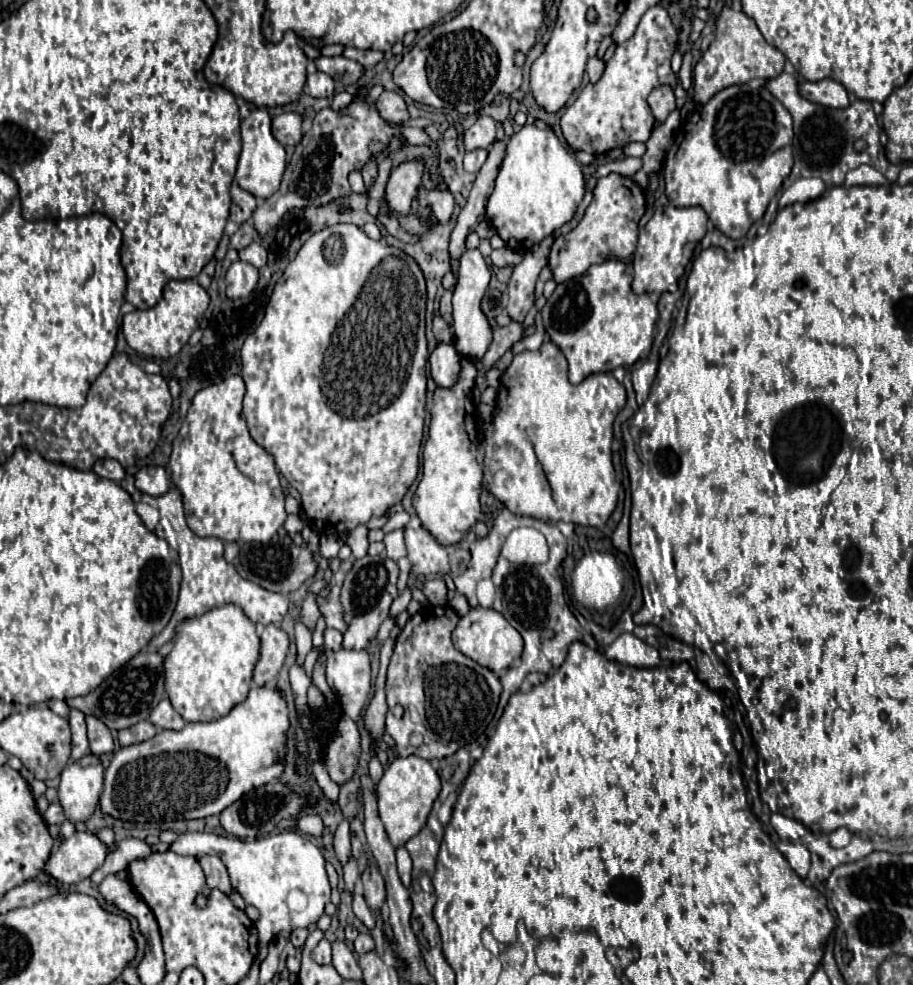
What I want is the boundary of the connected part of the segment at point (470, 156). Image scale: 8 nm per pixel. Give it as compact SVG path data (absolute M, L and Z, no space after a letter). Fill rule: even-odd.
M477 148L477 150L465 152L463 166L465 166L467 172L479 172L481 166L485 164L485 160L487 160L487 150L485 148Z

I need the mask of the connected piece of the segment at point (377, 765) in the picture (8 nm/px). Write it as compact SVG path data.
M375 754L374 756L372 756L371 764L369 761L369 775L374 784L374 791L376 794L376 798L377 798L377 786L378 786L378 783L379 783L381 777L383 776L383 772L384 772L384 770L382 768L382 765L378 760L377 754Z

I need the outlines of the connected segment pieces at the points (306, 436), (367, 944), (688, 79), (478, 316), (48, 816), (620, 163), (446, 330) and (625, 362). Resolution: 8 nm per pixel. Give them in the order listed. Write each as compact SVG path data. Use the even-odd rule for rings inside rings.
M355 224L327 226L319 232L315 232L315 236L311 236L303 244L303 248L297 252L297 258L287 266L282 278L275 284L275 292L267 304L263 322L257 326L257 330L251 336L247 336L247 340L241 348L241 360L243 360L241 376L247 386L247 392L243 398L243 416L247 420L251 438L259 446L263 446L269 454L275 456L275 464L277 464L279 472L301 494L301 508L303 508L309 524L325 534L335 534L339 538L345 538L355 526L367 524L371 516L375 516L375 514L385 516L387 508L393 504L399 504L401 498L405 496L405 492L409 490L409 486L413 484L413 480L417 478L419 446L421 446L421 438L423 438L423 422L425 422L426 415L427 384L425 382L427 382L427 376L425 376L425 364L429 358L427 340L425 340L425 300L427 300L427 292L425 292L423 272L409 254L405 254L403 250L399 250L395 246L383 244L379 240L371 240ZM353 306L357 306L357 312L359 312L357 324L361 324L361 320L363 320L363 334L357 336L357 360L365 360L365 364L357 364L357 372L353 372L353 396L349 400L349 406L339 414L329 408L329 404L321 392L323 356L325 356L325 350L331 342L331 334L333 334L337 322L341 322Z
M359 934L359 936L357 936L357 940L355 940L355 952L357 952L359 956L371 952L373 948L375 948L375 944L373 944L371 934Z
M692 54L683 56L683 66L681 66L681 72L679 72L679 80L681 80L685 90L689 90L689 86L692 86Z
M467 250L461 258L461 266L459 266L459 280L455 286L455 294L453 294L453 330L455 330L455 348L459 354L473 358L473 360L481 360L487 352L487 344L491 344L491 328L487 318L481 312L481 298L489 286L489 270L485 264L485 258L481 256L479 250Z
M49 804L49 808L47 808L45 814L43 814L43 820L45 820L47 824L57 824L57 826L61 826L61 824L65 822L61 804Z
M623 158L623 160L615 160L615 162L605 162L597 170L597 178L605 176L605 174L611 174L611 172L617 172L621 176L633 176L639 168L641 168L641 160L635 160L635 158Z
M435 316L433 332L435 332L437 342L451 342L451 326L441 316Z
M605 260L603 264L591 266L585 274L557 284L553 294L547 298L547 304L541 310L541 320L551 342L557 344L563 356L567 358L571 384L579 384L581 380L585 380L589 374L595 374L595 372L613 372L619 366L631 368L637 360L645 360L649 356L657 318L659 318L657 305L660 295L633 294L631 280L633 280L631 268L625 266L625 262Z

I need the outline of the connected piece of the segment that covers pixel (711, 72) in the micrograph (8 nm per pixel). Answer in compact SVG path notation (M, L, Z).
M723 8L717 20L717 30L711 46L701 56L701 60L695 66L693 72L693 102L695 106L705 106L713 94L719 90L733 86L733 84L745 84L753 78L771 80L783 72L785 56L775 46L767 44L767 40L761 36L755 20L751 20L745 12Z

